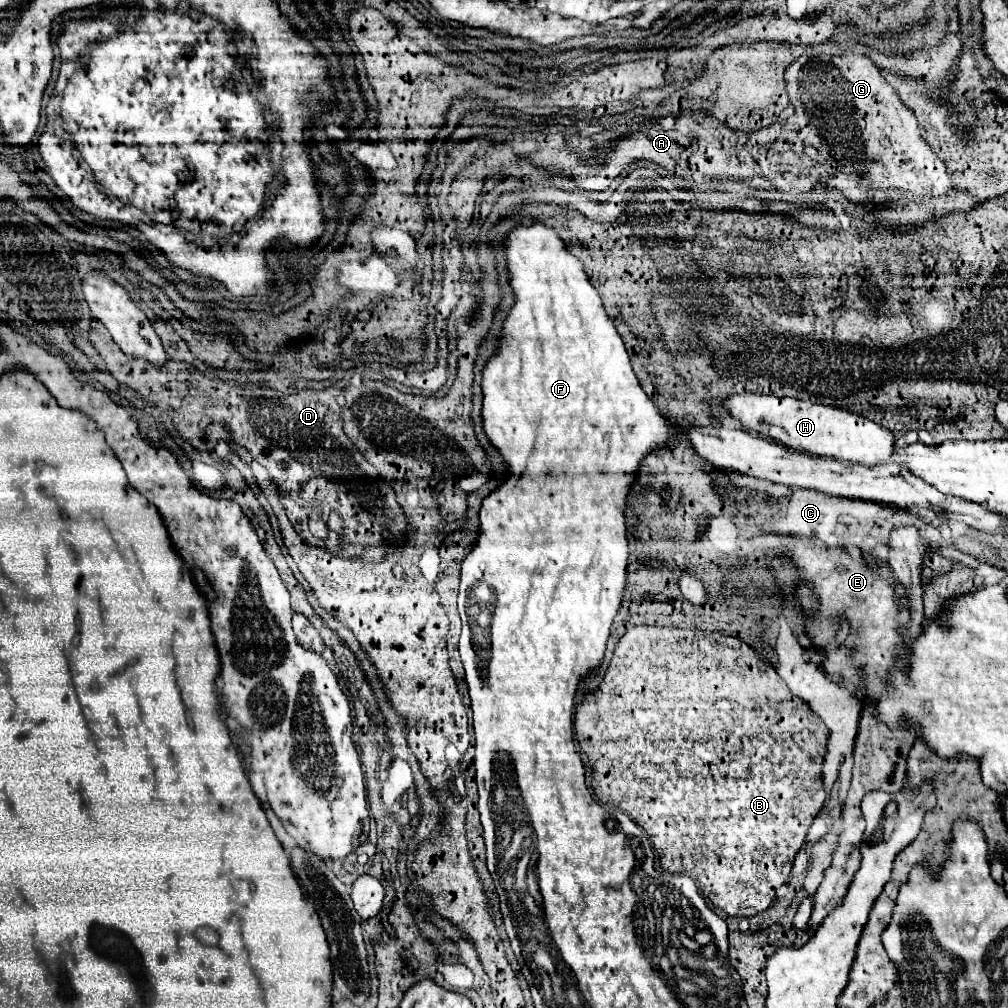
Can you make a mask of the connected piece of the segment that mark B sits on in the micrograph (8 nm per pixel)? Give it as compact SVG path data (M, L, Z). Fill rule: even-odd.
M636 625L618 641L612 661L606 669L606 675L592 691L582 695L582 701L576 707L574 731L582 753L588 755L592 763L592 787L594 793L602 803L610 803L624 811L630 819L634 819L648 835L656 855L660 869L674 873L674 875L688 875L698 883L700 893L720 911L730 917L754 917L766 911L772 901L776 899L776 889L788 881L790 867L794 855L804 843L806 831L812 819L818 815L826 801L824 781L822 781L822 763L826 755L826 741L828 741L828 727L824 721L800 699L796 697L782 677L776 673L774 667L766 665L750 645L742 639L712 633L712 635L684 635L680 629L670 627L646 627Z

